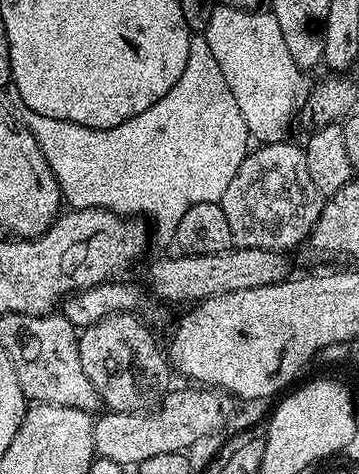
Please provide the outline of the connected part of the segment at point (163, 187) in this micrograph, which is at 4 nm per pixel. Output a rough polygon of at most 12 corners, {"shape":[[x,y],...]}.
{"shape":[[202,34],[150,110],[87,128],[30,111],[69,209],[175,237],[250,151]]}

